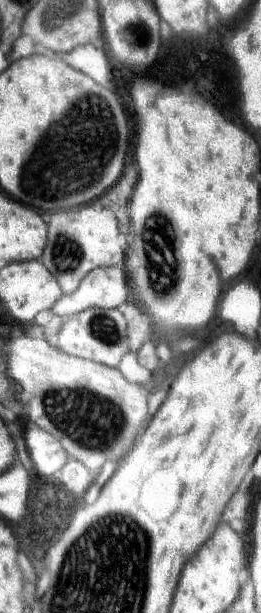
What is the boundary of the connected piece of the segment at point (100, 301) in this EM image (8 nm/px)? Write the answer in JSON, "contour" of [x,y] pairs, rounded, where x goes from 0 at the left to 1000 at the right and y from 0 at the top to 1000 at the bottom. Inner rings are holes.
{"contour":[[[375,437],[326,452],[295,475],[241,480],[195,507],[153,509],[130,527],[169,533],[199,514],[268,519],[349,501],[467,502],[483,493],[467,470],[483,470],[483,450],[460,437]],[[452,460],[467,460],[467,467],[452,467]]]}

